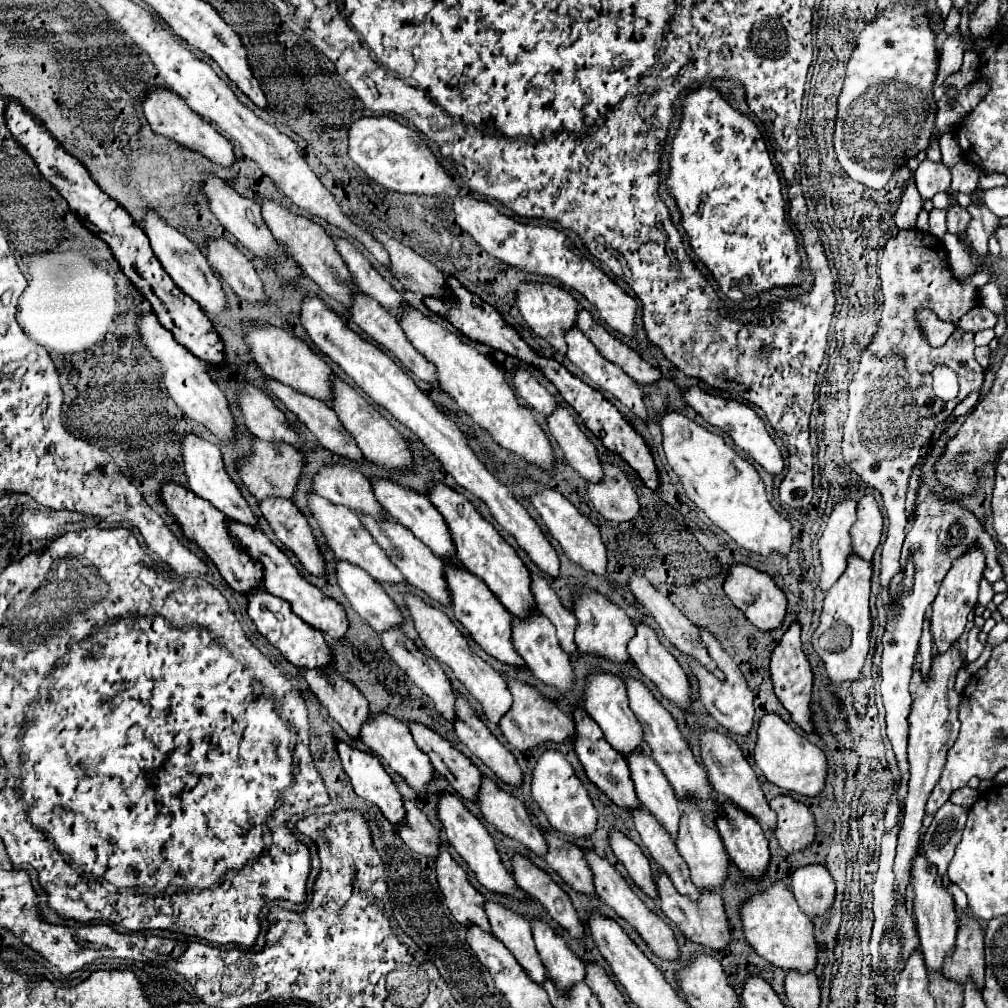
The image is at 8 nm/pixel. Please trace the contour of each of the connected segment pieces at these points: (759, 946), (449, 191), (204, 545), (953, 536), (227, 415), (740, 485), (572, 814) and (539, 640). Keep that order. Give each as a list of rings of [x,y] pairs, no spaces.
[[[774,881],[764,891],[748,897],[738,907],[744,939],[748,945],[766,961],[780,969],[812,971],[816,965],[816,943],[814,943],[814,923],[792,897],[792,891],[782,881]]]
[[[388,115],[360,117],[354,121],[348,129],[348,155],[370,179],[390,191],[436,195],[450,201],[458,195],[454,179],[442,169],[424,139],[420,139],[414,129],[398,123]]]
[[[164,481],[162,483],[162,487],[160,487],[160,501],[168,509],[168,513],[174,517],[174,521],[180,525],[180,529],[188,537],[188,541],[196,543],[202,551],[206,551],[206,555],[212,559],[212,563],[222,573],[224,581],[234,591],[246,593],[248,589],[258,587],[258,583],[262,579],[262,565],[254,563],[244,551],[240,551],[232,543],[230,533],[226,529],[226,517],[224,517],[224,513],[220,513],[218,509],[214,509],[212,505],[208,505],[208,501],[196,497],[186,487],[182,487],[182,485],[174,483],[174,481]]]
[[[926,495],[918,507],[916,507],[916,521],[912,525],[912,529],[906,533],[906,541],[902,547],[902,559],[900,559],[900,573],[892,579],[892,589],[890,589],[890,597],[902,605],[902,613],[894,619],[894,623],[886,625],[886,633],[882,639],[882,681],[880,681],[880,693],[882,693],[882,701],[884,701],[884,709],[886,709],[886,733],[888,739],[892,743],[892,749],[896,753],[898,759],[898,767],[902,771],[902,785],[898,791],[898,803],[902,807],[904,801],[904,789],[906,789],[906,781],[908,781],[908,761],[906,761],[906,739],[908,739],[908,713],[910,713],[910,691],[908,691],[908,683],[912,677],[912,661],[914,655],[918,651],[918,641],[920,641],[920,633],[922,633],[922,623],[924,623],[924,613],[926,609],[932,605],[932,601],[936,599],[936,593],[940,589],[940,581],[944,579],[944,575],[950,571],[952,563],[966,555],[972,547],[980,549],[986,555],[986,581],[994,583],[998,579],[1002,579],[1002,567],[998,563],[996,557],[996,545],[992,541],[992,537],[986,533],[986,529],[982,529],[980,523],[974,525],[964,525],[964,523],[950,523],[950,525],[932,525],[930,529],[926,529],[926,537],[924,537],[924,545],[920,549],[920,519],[972,519],[978,521],[972,513],[968,513],[960,503],[952,503],[952,501],[940,501],[936,495]]]
[[[154,311],[136,315],[134,323],[138,331],[138,341],[142,343],[142,347],[152,355],[152,359],[156,359],[164,367],[164,385],[168,395],[190,419],[206,425],[224,443],[230,443],[234,439],[234,419],[228,409],[226,397],[222,395],[218,385],[210,379],[208,367],[198,357],[194,357],[184,345],[180,345],[166,327],[160,325]]]
[[[666,411],[660,419],[660,429],[668,465],[678,475],[686,497],[694,501],[714,525],[724,529],[748,551],[760,555],[768,555],[772,551],[786,555],[790,551],[790,523],[768,503],[764,483],[752,463],[742,459],[720,435],[704,429],[682,413]]]
[[[546,749],[534,767],[532,773],[532,797],[540,809],[548,815],[548,821],[556,831],[570,833],[574,837],[588,837],[596,827],[596,809],[588,797],[586,787],[576,777],[572,765],[564,759],[560,751]]]
[[[532,609],[532,613],[528,613],[526,617],[512,615],[512,643],[514,643],[516,653],[526,661],[526,665],[532,669],[532,673],[540,681],[544,681],[546,685],[554,685],[558,691],[570,689],[572,677],[574,677],[570,657],[560,647],[554,625],[538,609]]]

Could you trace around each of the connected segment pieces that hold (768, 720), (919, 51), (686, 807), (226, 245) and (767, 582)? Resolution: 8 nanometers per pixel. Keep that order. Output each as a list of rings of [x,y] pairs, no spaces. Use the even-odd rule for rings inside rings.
[[[764,713],[764,717],[758,723],[758,741],[756,741],[756,749],[754,749],[754,761],[770,783],[774,783],[786,791],[814,797],[824,787],[824,779],[826,779],[824,753],[816,745],[812,745],[806,737],[800,737],[776,713]]]
[[[894,5],[878,19],[874,19],[860,35],[854,55],[848,63],[846,81],[838,99],[838,119],[836,119],[836,153],[844,159],[844,171],[862,185],[870,189],[882,189],[890,175],[918,151],[928,147],[928,137],[934,127],[936,101],[932,95],[932,83],[938,71],[938,53],[934,45],[934,31],[928,27],[924,17],[924,7],[914,5]]]
[[[678,799],[678,807],[680,807],[680,825],[678,825],[676,841],[674,841],[676,849],[688,863],[692,881],[698,889],[718,889],[724,883],[726,869],[728,869],[728,855],[722,845],[722,839],[720,839],[718,831],[712,825],[708,825],[708,821],[700,813],[700,809],[696,809],[694,801]]]
[[[210,237],[206,253],[212,269],[232,287],[238,297],[248,303],[258,303],[264,299],[262,281],[256,275],[252,261],[236,245],[224,237]]]
[[[732,563],[728,567],[728,575],[724,581],[724,591],[732,599],[732,603],[748,617],[752,625],[756,625],[762,631],[770,631],[780,627],[784,613],[786,613],[786,597],[784,593],[776,587],[772,577],[756,567],[744,565],[744,563]]]

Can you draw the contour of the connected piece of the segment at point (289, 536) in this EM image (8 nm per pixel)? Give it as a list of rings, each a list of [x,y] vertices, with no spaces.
[[[264,497],[258,501],[258,507],[276,537],[298,557],[306,571],[322,575],[322,555],[318,551],[312,529],[306,523],[306,517],[296,509],[296,505],[284,497]]]

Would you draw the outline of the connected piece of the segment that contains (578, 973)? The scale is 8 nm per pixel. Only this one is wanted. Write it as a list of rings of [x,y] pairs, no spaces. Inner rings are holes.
[[[530,919],[536,951],[548,969],[548,977],[556,983],[558,989],[568,991],[570,985],[584,979],[584,965],[566,945],[566,941],[542,919]]]

